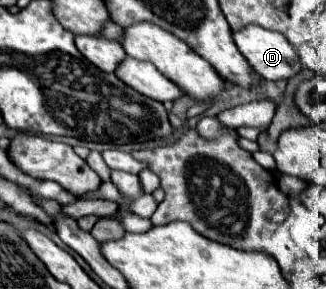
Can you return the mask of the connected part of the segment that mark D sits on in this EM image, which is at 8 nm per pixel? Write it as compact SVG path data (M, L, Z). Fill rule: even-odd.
M252 23L234 31L232 39L252 71L264 80L288 80L302 69L296 49L282 33L268 31Z

